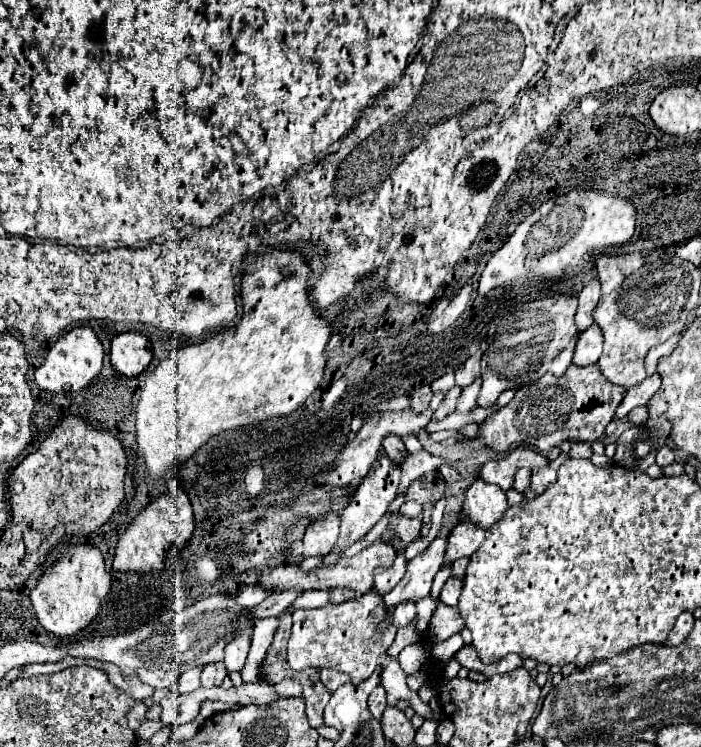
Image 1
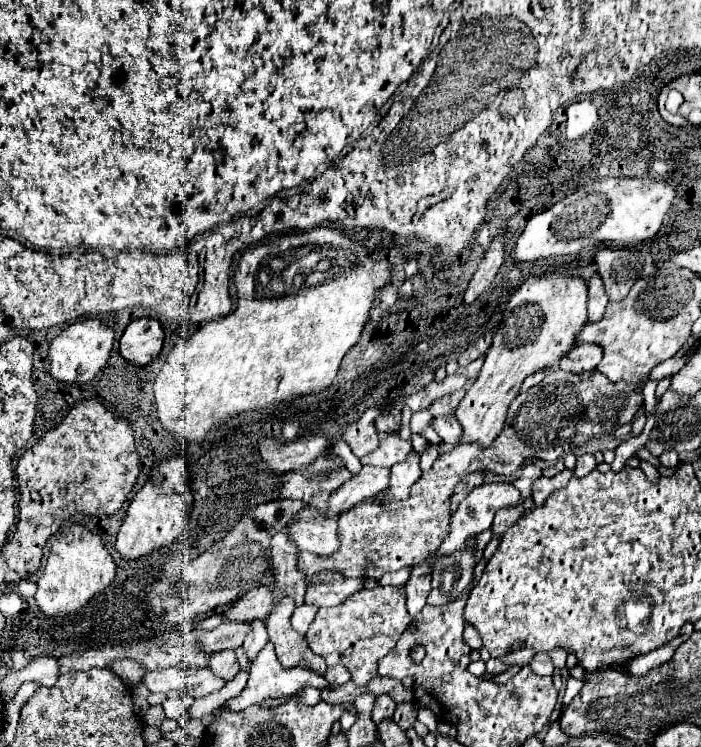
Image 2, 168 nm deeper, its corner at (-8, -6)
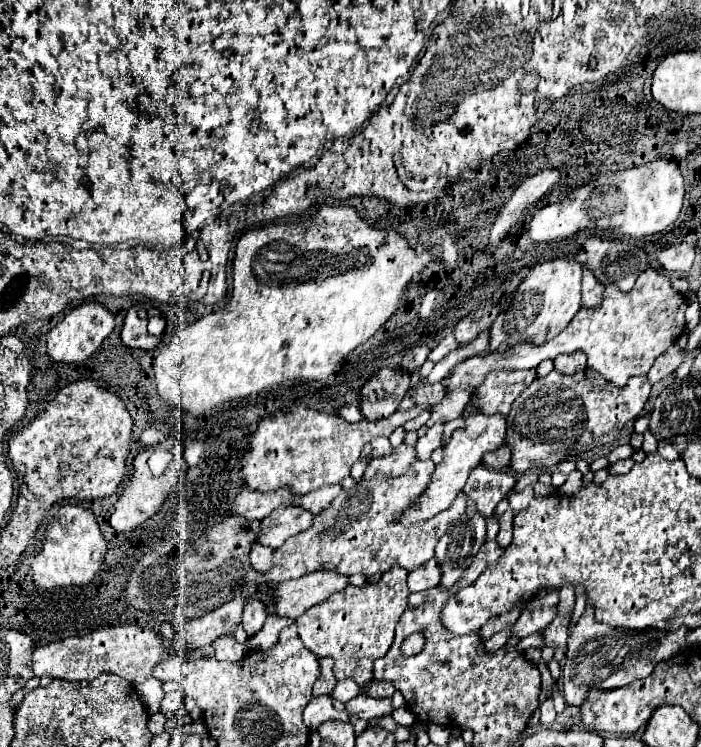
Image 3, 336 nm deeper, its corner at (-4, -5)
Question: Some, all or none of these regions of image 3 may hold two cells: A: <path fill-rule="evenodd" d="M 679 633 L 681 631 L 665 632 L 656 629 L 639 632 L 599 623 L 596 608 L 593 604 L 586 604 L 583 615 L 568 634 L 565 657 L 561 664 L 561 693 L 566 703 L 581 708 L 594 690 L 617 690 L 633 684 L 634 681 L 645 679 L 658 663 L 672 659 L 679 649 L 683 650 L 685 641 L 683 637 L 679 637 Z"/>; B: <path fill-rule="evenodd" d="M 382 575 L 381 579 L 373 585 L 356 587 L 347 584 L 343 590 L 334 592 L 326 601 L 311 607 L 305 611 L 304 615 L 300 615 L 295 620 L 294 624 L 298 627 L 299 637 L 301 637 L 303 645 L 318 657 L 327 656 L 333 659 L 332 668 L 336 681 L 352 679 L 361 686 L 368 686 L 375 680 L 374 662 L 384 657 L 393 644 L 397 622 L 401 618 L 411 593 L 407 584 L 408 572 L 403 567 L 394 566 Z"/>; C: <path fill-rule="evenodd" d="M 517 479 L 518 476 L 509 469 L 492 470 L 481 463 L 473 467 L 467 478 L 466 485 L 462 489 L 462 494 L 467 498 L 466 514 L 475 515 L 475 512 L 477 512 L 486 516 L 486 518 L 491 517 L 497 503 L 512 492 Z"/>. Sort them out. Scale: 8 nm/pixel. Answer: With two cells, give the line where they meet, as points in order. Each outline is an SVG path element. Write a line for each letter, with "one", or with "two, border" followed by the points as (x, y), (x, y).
A: one
B: one
C: one

